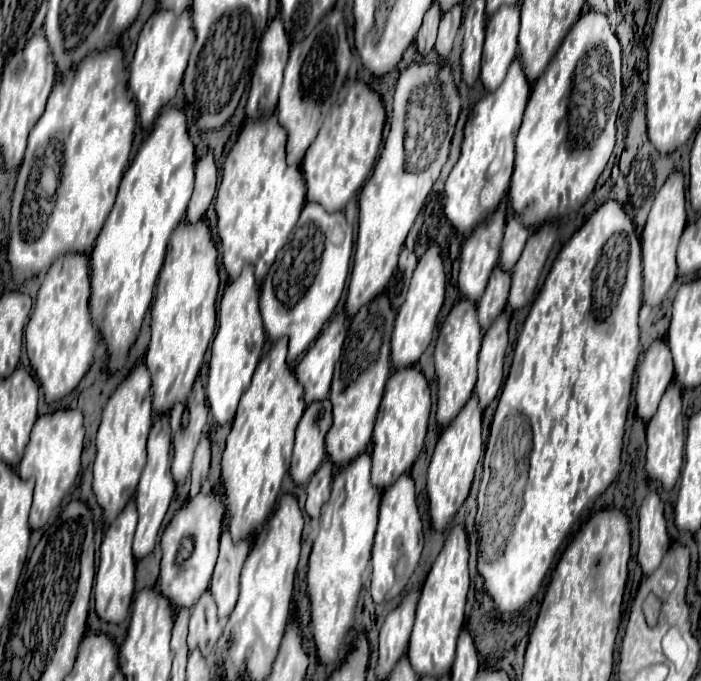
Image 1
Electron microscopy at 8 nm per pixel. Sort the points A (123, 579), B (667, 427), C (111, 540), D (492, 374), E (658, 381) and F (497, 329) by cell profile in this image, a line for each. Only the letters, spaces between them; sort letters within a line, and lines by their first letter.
A C
B
D F
E

